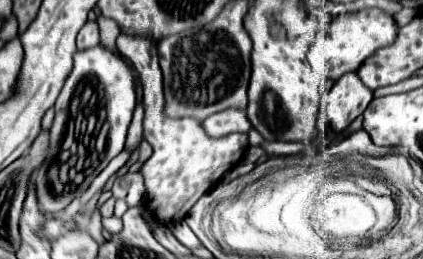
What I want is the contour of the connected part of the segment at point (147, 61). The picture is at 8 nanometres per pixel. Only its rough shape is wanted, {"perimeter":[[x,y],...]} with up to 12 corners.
{"perimeter":[[118,36],[144,88],[146,208],[162,224],[236,166],[248,134],[164,114],[156,42]]}

